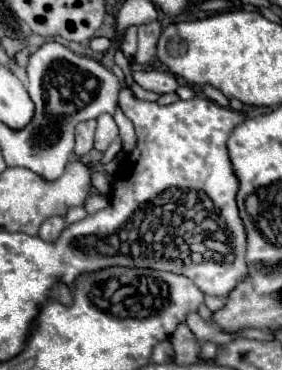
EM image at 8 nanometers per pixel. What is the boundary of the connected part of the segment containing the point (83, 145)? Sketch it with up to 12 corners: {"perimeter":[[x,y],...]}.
{"perimeter":[[95,120],[77,124],[75,154],[85,156],[93,150]]}

